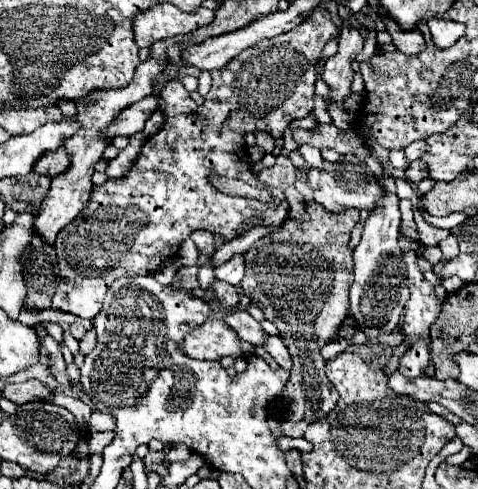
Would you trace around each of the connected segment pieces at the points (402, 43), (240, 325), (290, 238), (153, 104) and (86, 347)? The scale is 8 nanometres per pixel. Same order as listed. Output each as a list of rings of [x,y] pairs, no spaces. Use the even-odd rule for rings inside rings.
[[[383,18],[383,22],[385,22],[387,32],[391,34],[393,44],[397,46],[399,52],[413,56],[413,54],[419,54],[421,50],[425,50],[425,38],[423,38],[423,34],[421,34],[417,28],[405,32],[405,30],[401,30],[397,24],[389,22],[389,18]]]
[[[243,310],[225,316],[225,322],[229,322],[229,326],[233,326],[233,330],[237,330],[237,334],[253,346],[263,346],[269,338],[269,334],[261,328],[261,324]]]
[[[293,196],[293,202],[289,202],[289,206],[291,212],[289,218],[283,222],[281,232],[267,234],[247,250],[245,278],[241,286],[243,292],[251,298],[251,302],[263,310],[265,318],[277,326],[283,342],[289,346],[293,368],[283,390],[283,400],[287,402],[287,420],[281,424],[281,432],[283,436],[297,438],[303,437],[303,430],[307,429],[313,420],[329,414],[339,398],[337,390],[325,374],[325,358],[321,356],[321,348],[331,342],[331,338],[339,332],[341,322],[349,316],[349,288],[353,282],[349,226],[357,224],[359,212],[355,208],[349,208],[339,214],[327,212],[323,206],[317,206],[317,202],[307,204],[303,196]]]
[[[149,94],[141,102],[135,102],[129,108],[125,108],[119,114],[119,120],[111,126],[111,132],[109,132],[111,138],[117,136],[117,134],[121,134],[121,136],[133,136],[135,132],[143,130],[143,124],[159,108],[159,102],[161,102],[159,96],[151,96]]]
[[[89,330],[83,338],[81,338],[81,342],[79,342],[79,352],[83,352],[83,354],[89,354],[93,348],[95,348],[95,344],[97,344],[97,336],[95,336],[95,330]]]

